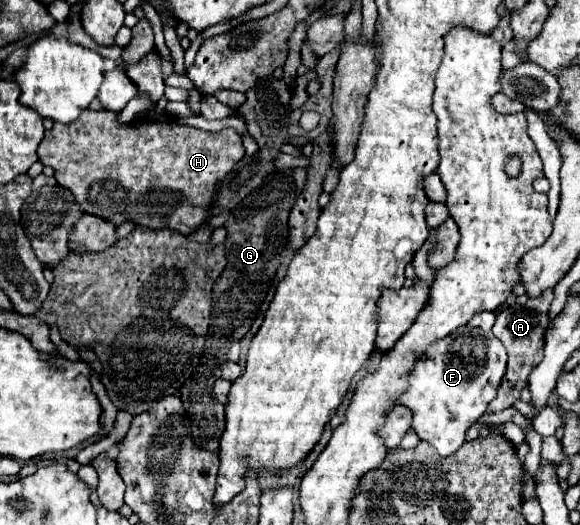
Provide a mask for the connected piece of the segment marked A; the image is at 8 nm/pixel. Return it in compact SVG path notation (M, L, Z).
M550 289L544 291L536 299L528 299L524 305L510 305L498 313L492 331L496 333L496 337L504 343L504 347L508 351L508 371L504 375L500 389L498 389L496 399L492 401L492 405L488 405L490 413L512 407L512 403L516 399L520 399L520 391L528 385L528 373L540 361L542 349L544 349L544 333L546 333L546 325L550 321L548 319L548 301L552 301Z

